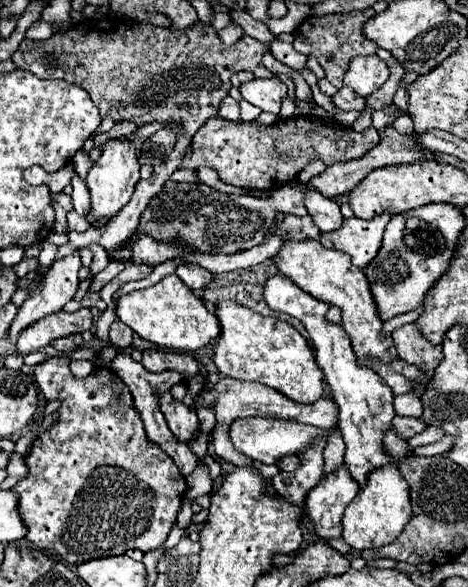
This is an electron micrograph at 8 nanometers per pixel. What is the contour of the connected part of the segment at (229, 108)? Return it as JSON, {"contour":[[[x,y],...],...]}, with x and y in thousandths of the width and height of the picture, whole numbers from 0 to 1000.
{"contour":[[[481,165],[476,175],[468,179],[468,199],[476,203],[494,203],[494,206],[506,206],[511,203],[511,175],[498,169],[498,165]]]}

